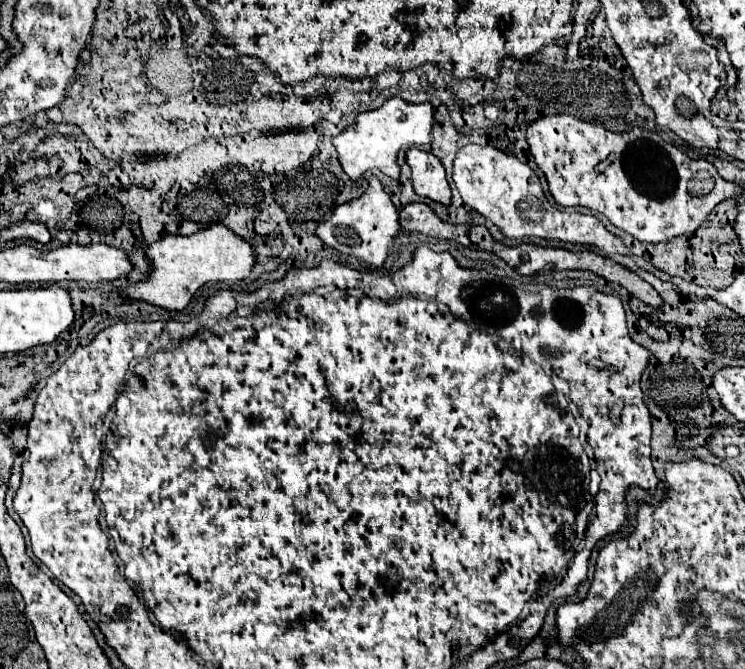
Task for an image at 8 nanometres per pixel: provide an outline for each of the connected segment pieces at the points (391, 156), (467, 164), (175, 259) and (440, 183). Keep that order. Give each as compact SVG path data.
M402 98L386 100L378 110L358 114L356 122L348 126L340 136L334 138L334 146L338 150L338 160L344 172L358 180L368 170L380 170L390 178L400 176L400 166L396 162L400 148L410 146L430 146L432 144L432 130L434 130L434 106L430 102L410 104Z
M468 144L460 148L454 160L452 180L462 200L470 204L472 210L490 218L504 232L504 236L512 240L520 240L524 236L538 236L548 240L594 244L606 254L628 252L626 244L618 236L608 232L596 216L580 212L562 212L552 206L542 192L538 174L526 162L520 162L512 154L506 154L494 146Z
M222 222L210 224L190 236L164 236L146 248L146 256L154 262L154 272L146 282L128 286L128 296L146 300L166 310L184 310L206 282L242 282L250 278L256 264L256 250L248 240L226 228Z
M410 148L406 152L406 162L412 168L414 192L422 198L430 198L440 204L450 204L450 186L446 180L444 166L434 154L420 148Z

